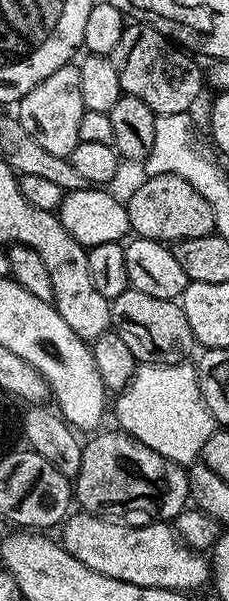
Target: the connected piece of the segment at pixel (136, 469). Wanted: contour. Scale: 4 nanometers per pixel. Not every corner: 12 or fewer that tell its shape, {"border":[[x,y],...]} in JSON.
{"border":[[122,431],[83,447],[73,497],[92,517],[171,523],[189,473]]}

